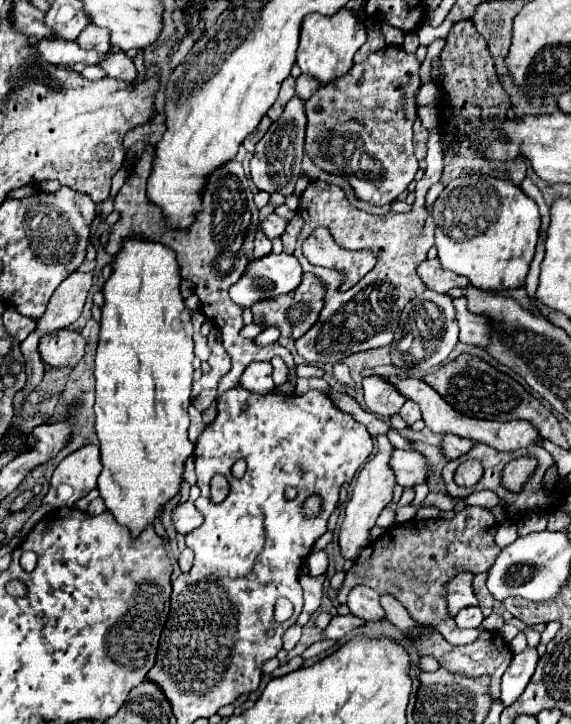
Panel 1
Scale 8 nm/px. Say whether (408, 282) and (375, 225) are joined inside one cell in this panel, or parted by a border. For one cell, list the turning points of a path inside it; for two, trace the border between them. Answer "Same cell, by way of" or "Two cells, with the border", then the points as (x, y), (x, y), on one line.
Same cell, by way of (388, 262), (391, 253)

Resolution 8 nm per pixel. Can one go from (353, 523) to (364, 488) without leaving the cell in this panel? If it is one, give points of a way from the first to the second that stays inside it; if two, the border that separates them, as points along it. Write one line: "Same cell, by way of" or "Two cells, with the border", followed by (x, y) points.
Same cell, by way of (355, 506)

